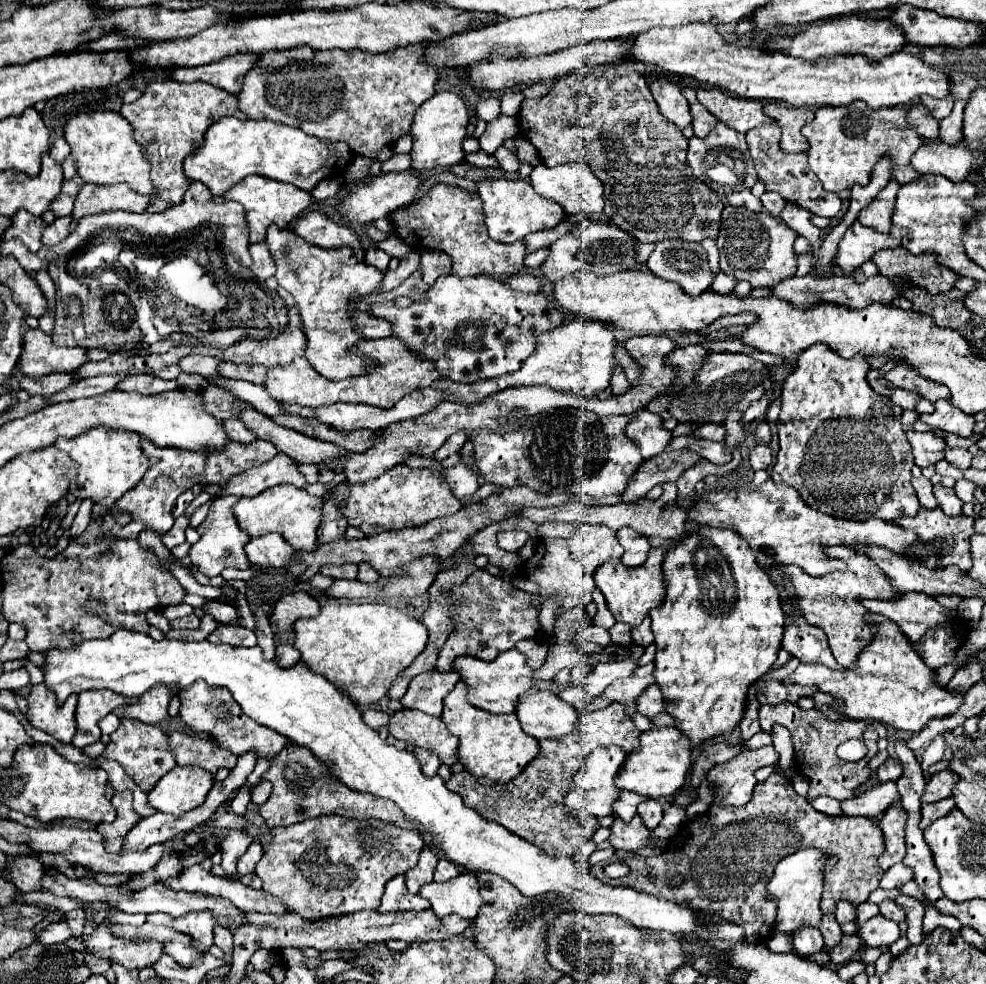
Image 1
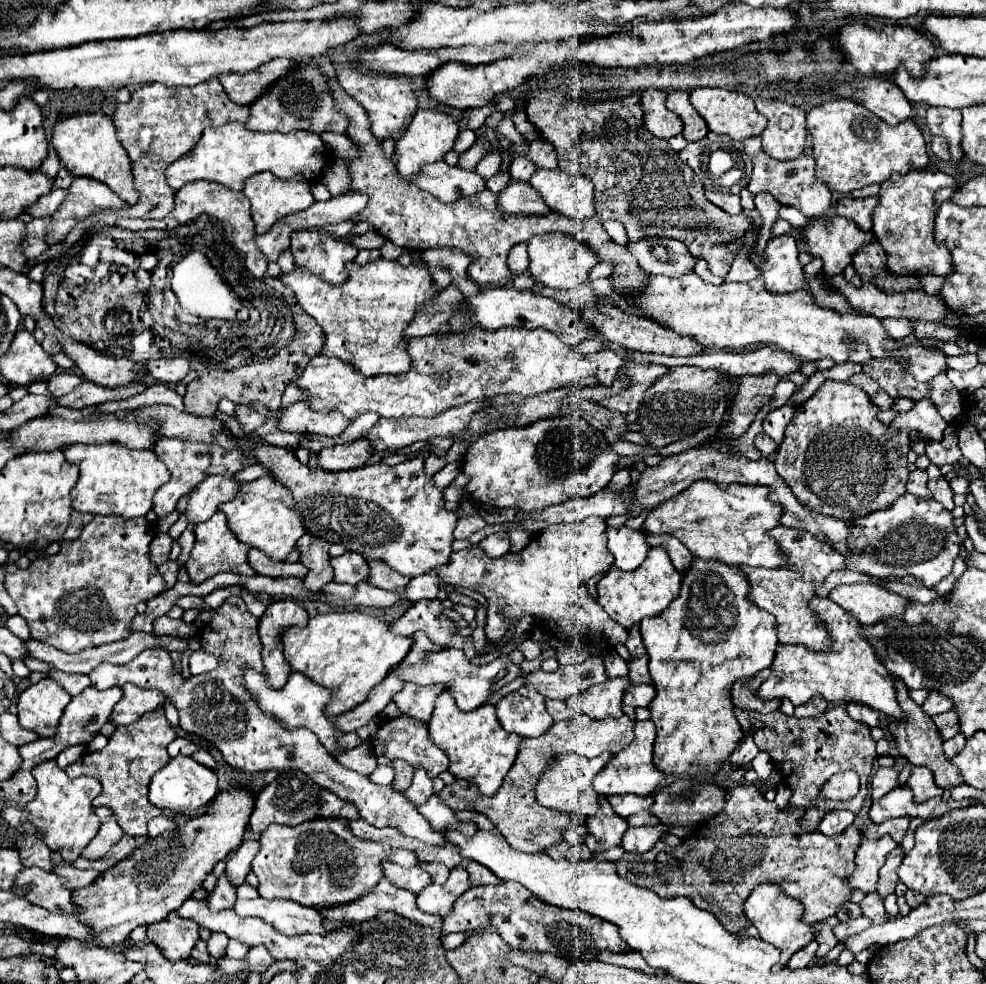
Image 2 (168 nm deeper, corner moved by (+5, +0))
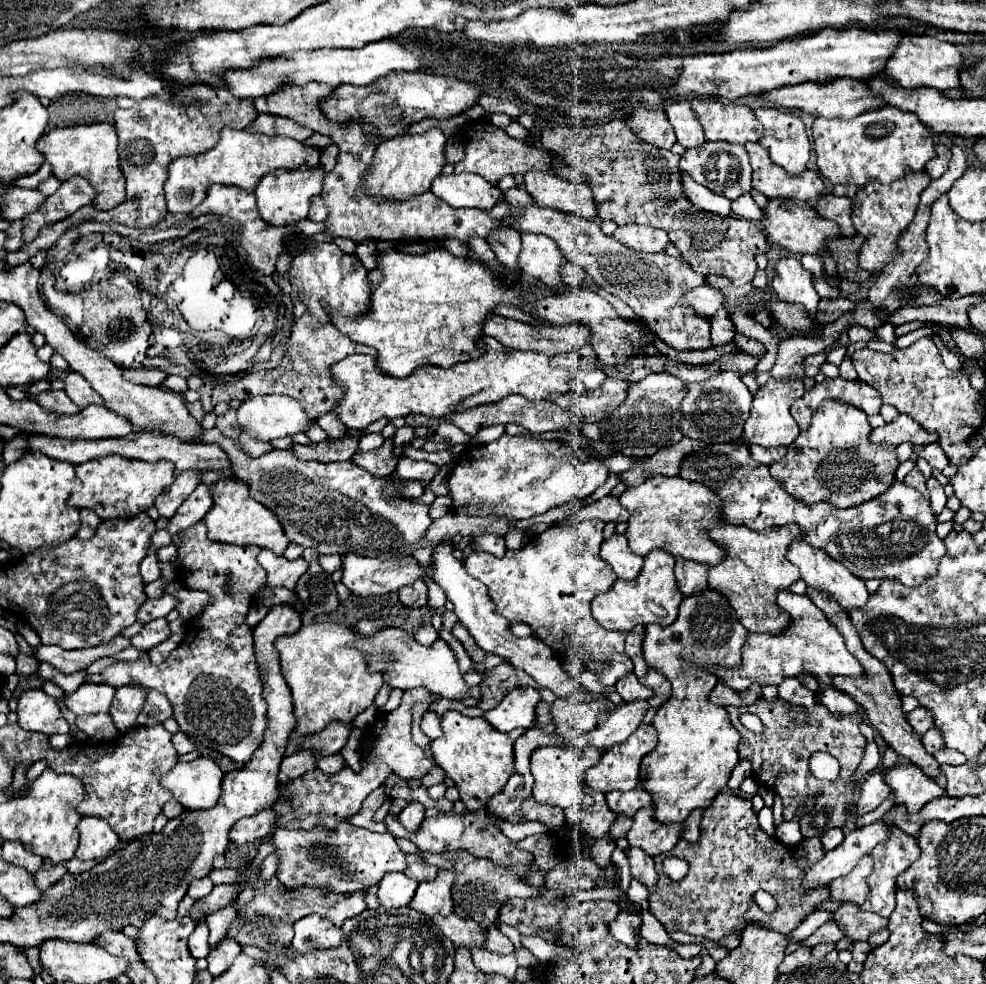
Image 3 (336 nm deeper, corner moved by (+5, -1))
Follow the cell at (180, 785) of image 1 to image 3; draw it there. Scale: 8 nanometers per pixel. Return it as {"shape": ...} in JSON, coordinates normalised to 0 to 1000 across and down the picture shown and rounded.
{"shape":[[[199,769],[193,775],[178,775],[164,792],[164,798],[189,822],[213,822],[223,812],[227,786],[213,769]]]}

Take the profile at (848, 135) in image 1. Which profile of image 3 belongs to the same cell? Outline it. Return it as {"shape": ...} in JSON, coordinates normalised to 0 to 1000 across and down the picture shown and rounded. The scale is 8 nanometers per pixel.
{"shape":[[[907,109],[878,113],[866,121],[826,121],[824,141],[830,158],[830,174],[846,188],[864,186],[872,190],[880,182],[905,186],[919,172],[937,174],[939,166],[949,158],[943,133],[927,121],[927,115]]]}

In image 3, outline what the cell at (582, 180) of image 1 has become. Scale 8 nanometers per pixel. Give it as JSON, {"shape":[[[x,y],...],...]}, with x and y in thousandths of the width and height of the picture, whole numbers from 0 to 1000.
{"shape":[[[542,172],[531,178],[531,192],[548,210],[580,216],[590,223],[604,221],[604,208],[596,188],[584,188],[562,176]]]}

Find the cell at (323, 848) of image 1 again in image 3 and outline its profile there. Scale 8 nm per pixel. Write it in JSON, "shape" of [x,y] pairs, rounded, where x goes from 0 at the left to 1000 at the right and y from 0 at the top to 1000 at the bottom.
{"shape":[[[351,834],[345,836],[339,845],[280,842],[276,857],[280,859],[280,869],[284,871],[280,889],[292,903],[314,899],[331,901],[339,908],[359,908],[383,899],[385,893],[396,885],[412,883],[412,871],[396,847],[377,847],[373,842],[357,840]]]}

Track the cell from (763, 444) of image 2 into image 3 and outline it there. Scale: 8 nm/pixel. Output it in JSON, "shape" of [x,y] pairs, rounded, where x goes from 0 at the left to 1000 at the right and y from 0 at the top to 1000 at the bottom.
{"shape":[[[763,452],[761,460],[767,468],[781,473],[781,471],[793,466],[793,462],[797,462],[797,454],[769,454],[769,452]]]}

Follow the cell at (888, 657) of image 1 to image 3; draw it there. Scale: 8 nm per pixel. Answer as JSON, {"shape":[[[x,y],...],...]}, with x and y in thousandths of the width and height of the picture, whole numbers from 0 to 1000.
{"shape":[[[787,601],[787,615],[799,625],[799,637],[791,643],[759,643],[753,658],[753,676],[748,680],[720,678],[728,690],[746,702],[757,702],[763,694],[789,696],[795,688],[805,688],[809,684],[826,684],[836,696],[842,696],[846,686],[874,688],[874,678],[860,664],[854,645],[838,631],[838,625],[819,611],[817,605]]]}

